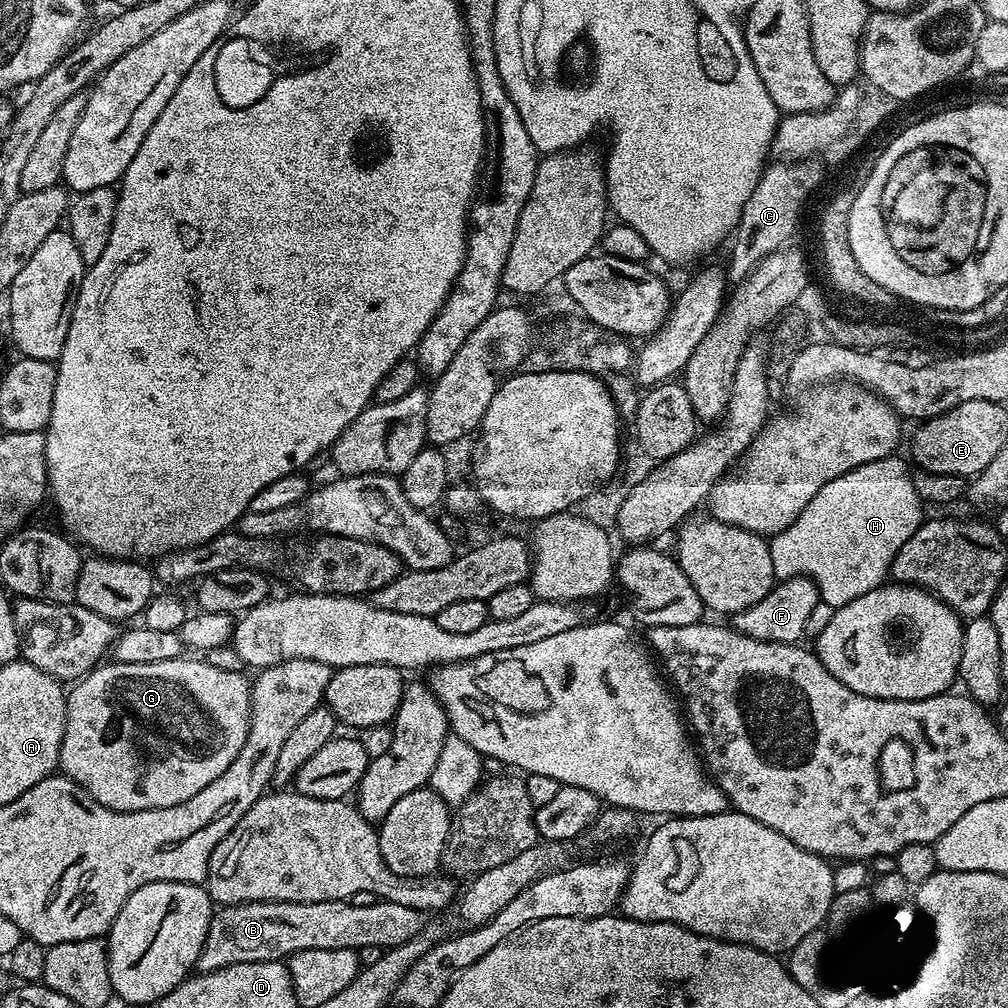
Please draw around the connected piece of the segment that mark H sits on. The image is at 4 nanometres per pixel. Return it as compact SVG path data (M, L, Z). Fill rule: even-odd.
M893 454L878 462L866 462L866 466L858 466L826 482L826 486L810 498L806 510L802 510L786 530L768 540L770 562L774 562L777 581L809 576L818 586L821 601L837 609L846 606L846 602L854 602L854 598L862 598L862 594L881 587L889 579L898 550L906 546L910 534L914 534L926 519L925 505L918 490L914 490L912 472L898 457Z

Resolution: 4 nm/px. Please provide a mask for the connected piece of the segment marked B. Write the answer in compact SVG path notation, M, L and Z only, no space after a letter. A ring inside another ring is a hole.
M377 899L370 906L354 906L347 900L330 902L250 902L220 906L212 913L212 921L206 934L206 942L196 960L195 971L213 972L238 962L266 962L267 960L287 961L288 957L302 950L359 950L362 946L378 946L385 950L410 942L425 931L425 917L410 906L398 906L398 902Z

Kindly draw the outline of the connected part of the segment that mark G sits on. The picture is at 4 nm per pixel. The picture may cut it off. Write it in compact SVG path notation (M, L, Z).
M181 658L179 660L167 660L166 662L142 662L141 664L104 662L93 668L92 671L87 672L86 675L81 676L79 680L71 685L70 691L67 693L66 730L62 734L58 768L63 775L68 776L78 786L82 786L82 790L86 790L86 794L90 794L90 798L94 798L94 802L102 802L102 806L106 806L110 810L118 810L119 812L137 812L138 810L154 810L155 808L178 806L182 802L186 802L186 798L194 798L194 794L198 794L198 790L206 790L206 786L210 786L210 782L214 782L214 778L221 776L232 765L234 758L238 758L238 750L242 750L242 746L246 744L246 734L250 730L250 718L252 717L252 685L249 677L244 677L245 673L243 671L231 672L230 670L218 670L218 666L210 666L207 659L204 658L196 658L200 660L188 659Z

